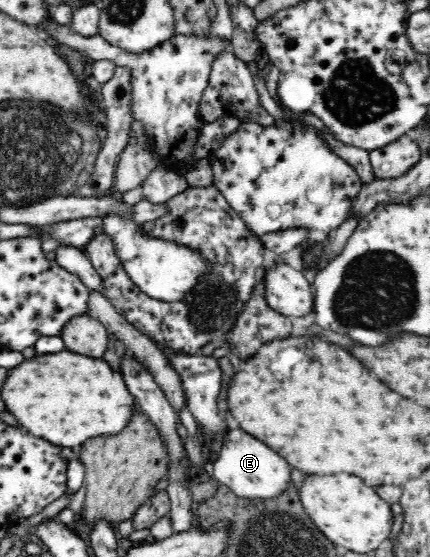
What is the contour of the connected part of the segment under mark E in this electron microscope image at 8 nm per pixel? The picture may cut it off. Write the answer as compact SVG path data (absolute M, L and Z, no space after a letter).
M236 428L228 431L228 435L224 437L218 457L213 463L213 478L232 489L238 497L270 499L282 495L288 489L292 483L291 469L292 465L281 454L276 453L263 441L242 431L242 428Z

